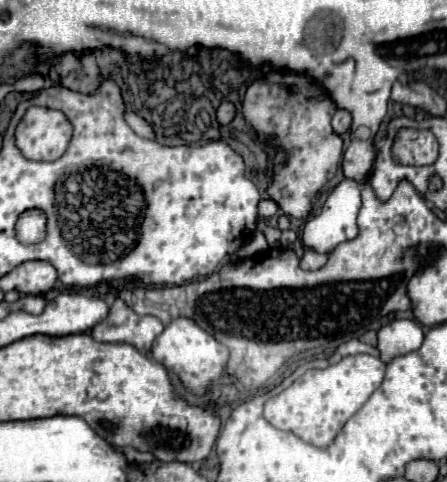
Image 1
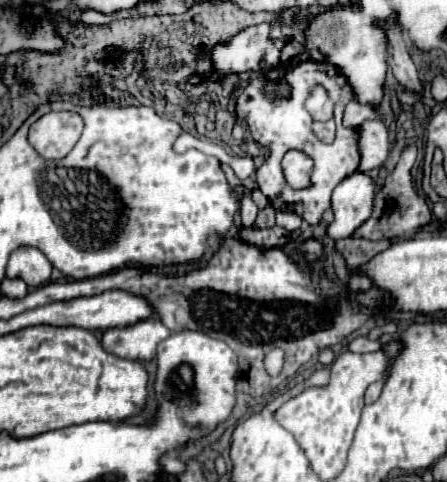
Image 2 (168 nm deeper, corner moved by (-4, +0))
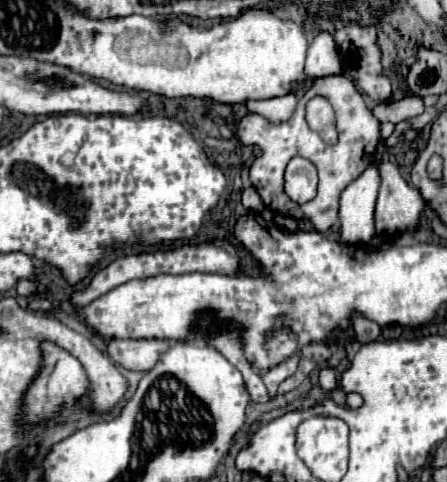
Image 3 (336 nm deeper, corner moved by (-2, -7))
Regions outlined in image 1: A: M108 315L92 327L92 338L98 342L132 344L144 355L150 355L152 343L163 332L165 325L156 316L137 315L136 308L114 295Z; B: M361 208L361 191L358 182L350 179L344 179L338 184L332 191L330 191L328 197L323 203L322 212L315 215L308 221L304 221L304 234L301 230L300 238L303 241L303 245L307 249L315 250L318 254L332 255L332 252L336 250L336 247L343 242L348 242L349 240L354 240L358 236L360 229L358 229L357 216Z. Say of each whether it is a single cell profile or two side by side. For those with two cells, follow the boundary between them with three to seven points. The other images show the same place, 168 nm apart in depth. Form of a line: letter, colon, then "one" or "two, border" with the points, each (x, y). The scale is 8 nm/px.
A: one
B: one

